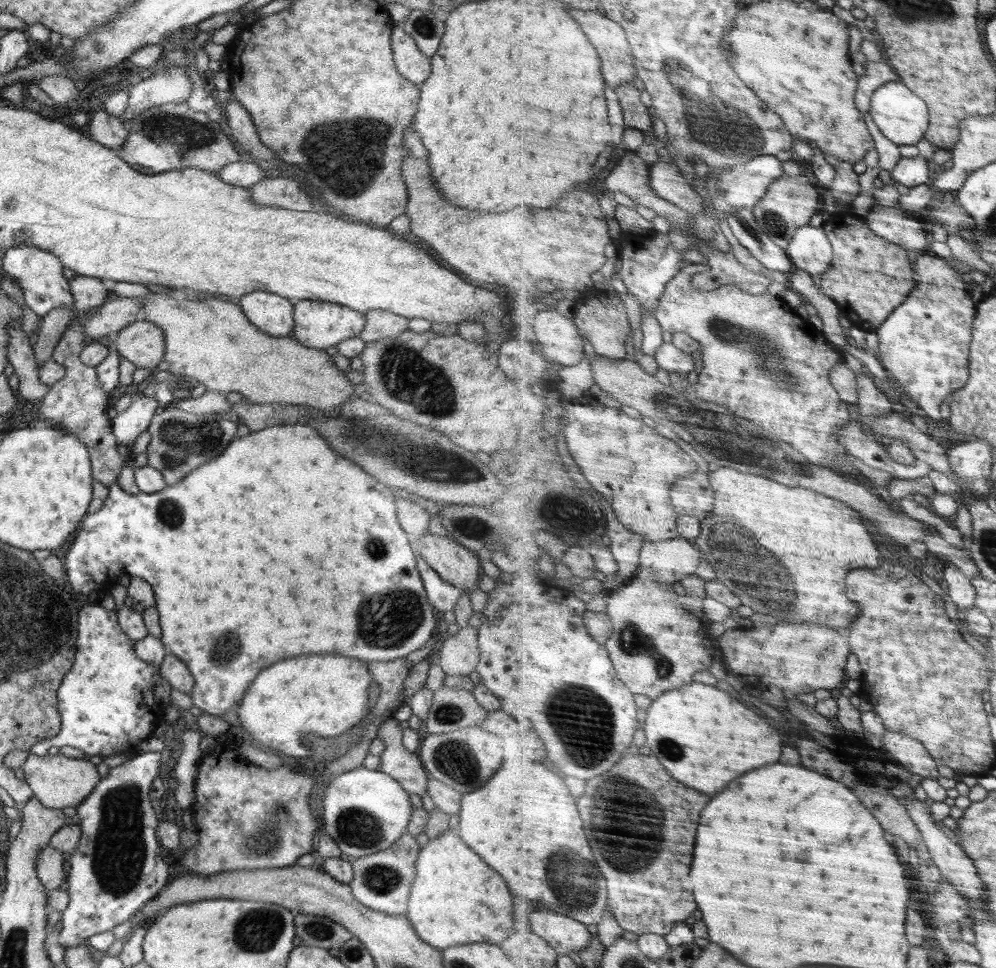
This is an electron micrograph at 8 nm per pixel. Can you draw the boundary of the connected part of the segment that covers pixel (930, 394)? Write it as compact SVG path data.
M930 251L920 252L922 256L916 264L916 275L919 286L914 290L904 306L899 306L888 321L876 332L879 338L877 353L883 366L896 382L900 383L908 395L925 411L930 420L940 422L943 414L942 405L949 403L950 398L962 390L970 381L972 364L971 342L975 340L974 328L979 312L979 298L970 296L966 282L960 277L960 270L952 267L948 260L936 256Z

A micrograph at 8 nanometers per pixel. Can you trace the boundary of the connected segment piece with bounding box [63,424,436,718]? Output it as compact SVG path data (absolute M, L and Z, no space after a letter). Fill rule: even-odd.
M276 425L264 430L250 431L244 438L234 438L220 456L192 470L182 482L167 486L160 492L139 492L132 495L124 491L117 482L111 484L108 490L104 505L81 520L80 532L66 551L63 564L64 572L68 576L67 582L72 584L76 592L80 592L82 600L96 590L100 595L108 593L124 574L129 578L142 578L144 582L148 582L156 594L155 608L160 612L161 640L168 652L186 664L194 678L194 687L189 694L193 706L215 717L221 718L222 714L239 706L244 692L258 676L258 672L278 660L286 660L298 654L338 652L367 662L393 661L405 658L410 652L422 648L436 628L432 606L417 569L416 550L412 546L411 537L402 530L396 514L396 494L384 484L376 482L354 462L334 454L310 426Z

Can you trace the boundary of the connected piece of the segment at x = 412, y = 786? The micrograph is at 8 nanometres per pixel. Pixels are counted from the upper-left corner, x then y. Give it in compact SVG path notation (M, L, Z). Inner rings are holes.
M394 716L380 725L378 738L383 740L385 750L380 754L378 770L400 782L408 795L425 796L428 793L428 775L416 753L410 753L403 746L402 734Z

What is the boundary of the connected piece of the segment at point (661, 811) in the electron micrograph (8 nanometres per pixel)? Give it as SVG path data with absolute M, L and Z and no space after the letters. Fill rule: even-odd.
M628 753L608 774L593 778L589 784L588 794L580 798L580 810L584 814L588 838L592 838L592 848L596 850L596 860L608 878L609 910L616 915L622 928L637 935L669 935L677 922L688 920L698 910L694 892L684 888L684 880L690 878L700 818L712 796L678 782L652 754Z

